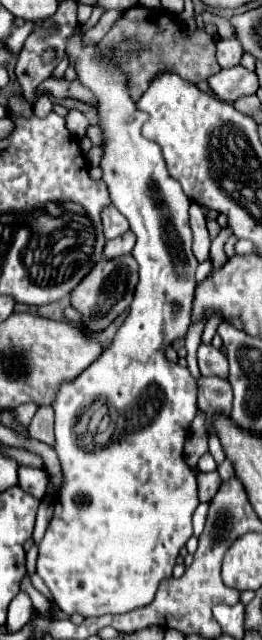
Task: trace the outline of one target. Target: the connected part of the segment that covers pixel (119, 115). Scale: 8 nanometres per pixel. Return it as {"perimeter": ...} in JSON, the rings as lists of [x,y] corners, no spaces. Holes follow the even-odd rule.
{"perimeter":[[[77,23],[73,35],[69,37],[65,53],[69,57],[69,63],[75,65],[77,79],[97,99],[95,113],[99,127],[103,129],[101,179],[107,183],[113,205],[127,217],[129,227],[137,237],[131,255],[139,263],[139,283],[135,289],[135,299],[111,347],[107,347],[103,355],[75,381],[63,383],[53,403],[55,451],[61,461],[63,487],[59,491],[59,501],[47,525],[45,537],[39,543],[37,573],[49,587],[55,603],[63,613],[99,617],[107,613],[127,613],[137,607],[149,605],[157,593],[159,583],[165,577],[171,577],[181,547],[193,535],[191,515],[199,505],[199,495],[197,479],[183,457],[183,443],[189,431],[189,423],[193,421],[197,411],[197,385],[187,369],[165,359],[165,347],[187,333],[193,289],[197,285],[195,271],[199,261],[191,249],[193,237],[187,215],[191,201],[181,191],[181,185],[165,169],[161,147],[141,135],[141,127],[147,115],[145,111],[135,107],[127,73],[113,57],[115,47],[99,49],[97,43],[87,45],[83,25]],[[173,301],[181,303],[179,313],[173,311]],[[97,401],[103,401],[117,411],[149,407],[149,423],[135,429],[133,433],[127,433],[123,439],[105,445],[103,449],[93,447],[93,451],[85,451],[85,443],[81,443],[81,447],[77,443],[77,419],[81,417],[81,413],[85,413],[85,407],[89,407],[89,403]]]}

